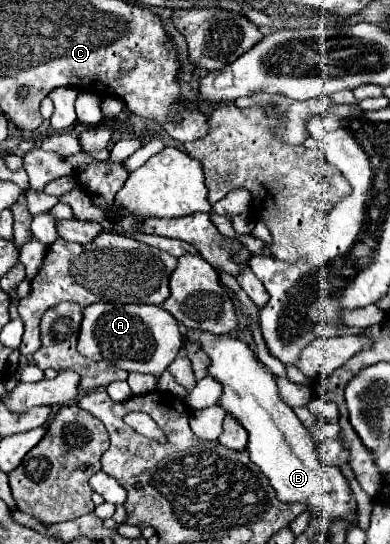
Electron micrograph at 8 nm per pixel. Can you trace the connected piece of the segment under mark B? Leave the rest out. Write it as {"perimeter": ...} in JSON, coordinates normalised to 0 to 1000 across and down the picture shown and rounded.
{"perimeter":[[[485,610],[485,621],[495,629],[510,629],[515,640],[541,658],[536,688],[556,695],[572,706],[572,728],[556,739],[582,761],[603,765],[623,787],[638,794],[638,816],[633,827],[644,835],[644,846],[669,860],[669,868],[690,879],[695,893],[710,904],[710,915],[721,923],[772,923],[787,934],[803,938],[797,949],[844,949],[854,956],[910,956],[915,949],[915,923],[905,915],[905,904],[895,897],[890,879],[869,868],[869,860],[838,860],[818,846],[813,816],[803,813],[797,798],[782,790],[782,783],[767,776],[756,757],[710,728],[710,706],[700,688],[659,662],[659,654],[638,643],[638,636],[608,621],[592,618],[546,618],[536,610]]]}

